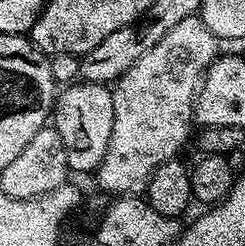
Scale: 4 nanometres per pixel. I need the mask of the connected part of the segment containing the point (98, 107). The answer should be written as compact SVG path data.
M73 82L57 95L54 105L55 135L62 138L66 146L66 158L73 173L95 173L96 167L110 146L110 134L114 130L114 98L112 88L106 84Z

